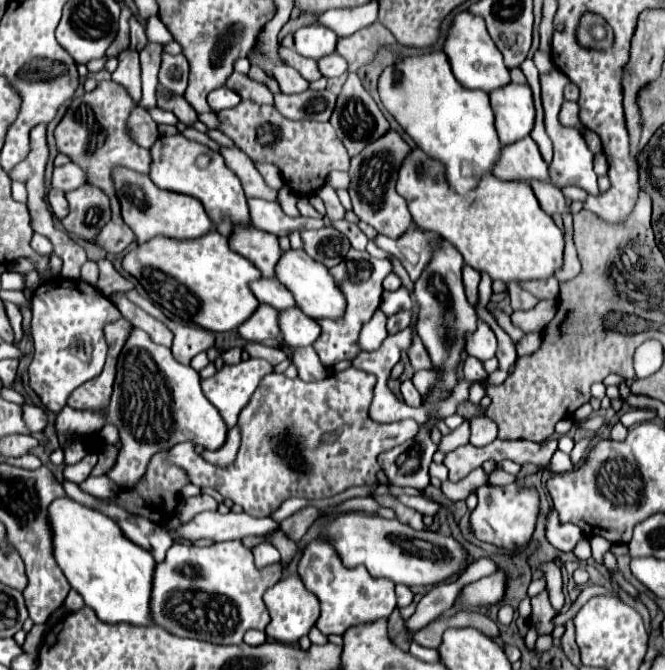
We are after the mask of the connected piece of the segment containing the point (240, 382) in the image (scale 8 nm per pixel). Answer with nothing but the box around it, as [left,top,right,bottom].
[202,359,272,427]

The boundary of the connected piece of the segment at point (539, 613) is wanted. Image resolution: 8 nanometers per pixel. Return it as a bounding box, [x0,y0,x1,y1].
[530,589,556,633]

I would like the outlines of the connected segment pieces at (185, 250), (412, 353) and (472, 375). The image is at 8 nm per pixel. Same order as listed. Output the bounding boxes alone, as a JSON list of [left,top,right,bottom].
[[122,229,262,331],[406,337,430,371],[462,357,486,381]]

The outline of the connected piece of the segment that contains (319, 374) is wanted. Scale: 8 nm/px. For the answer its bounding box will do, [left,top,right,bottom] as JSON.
[292,347,330,381]

